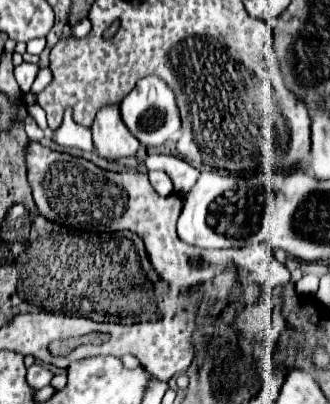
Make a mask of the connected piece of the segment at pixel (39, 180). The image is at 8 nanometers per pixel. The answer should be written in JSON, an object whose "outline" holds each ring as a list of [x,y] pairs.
{"outline":[[[40,142],[26,144],[26,170],[34,204],[46,220],[86,232],[130,230],[138,234],[146,244],[146,252],[154,270],[166,282],[182,284],[182,292],[198,282],[210,280],[228,262],[248,268],[256,284],[286,286],[290,282],[288,268],[274,258],[270,246],[266,244],[246,246],[238,250],[208,250],[182,242],[176,234],[176,220],[182,210],[182,198],[176,194],[170,194],[166,198],[158,196],[146,174],[104,172],[84,158],[54,152],[50,148],[44,148]]]}

